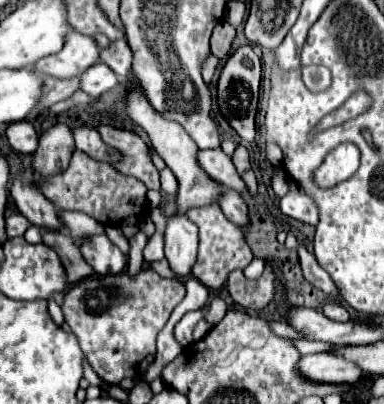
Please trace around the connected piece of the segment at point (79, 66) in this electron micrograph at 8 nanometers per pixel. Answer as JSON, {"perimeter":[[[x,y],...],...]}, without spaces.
{"perimeter":[[[69,31],[65,37],[67,39],[59,53],[43,57],[35,63],[37,73],[57,79],[73,79],[91,67],[91,63],[99,61],[97,43],[91,37],[77,31]]]}

